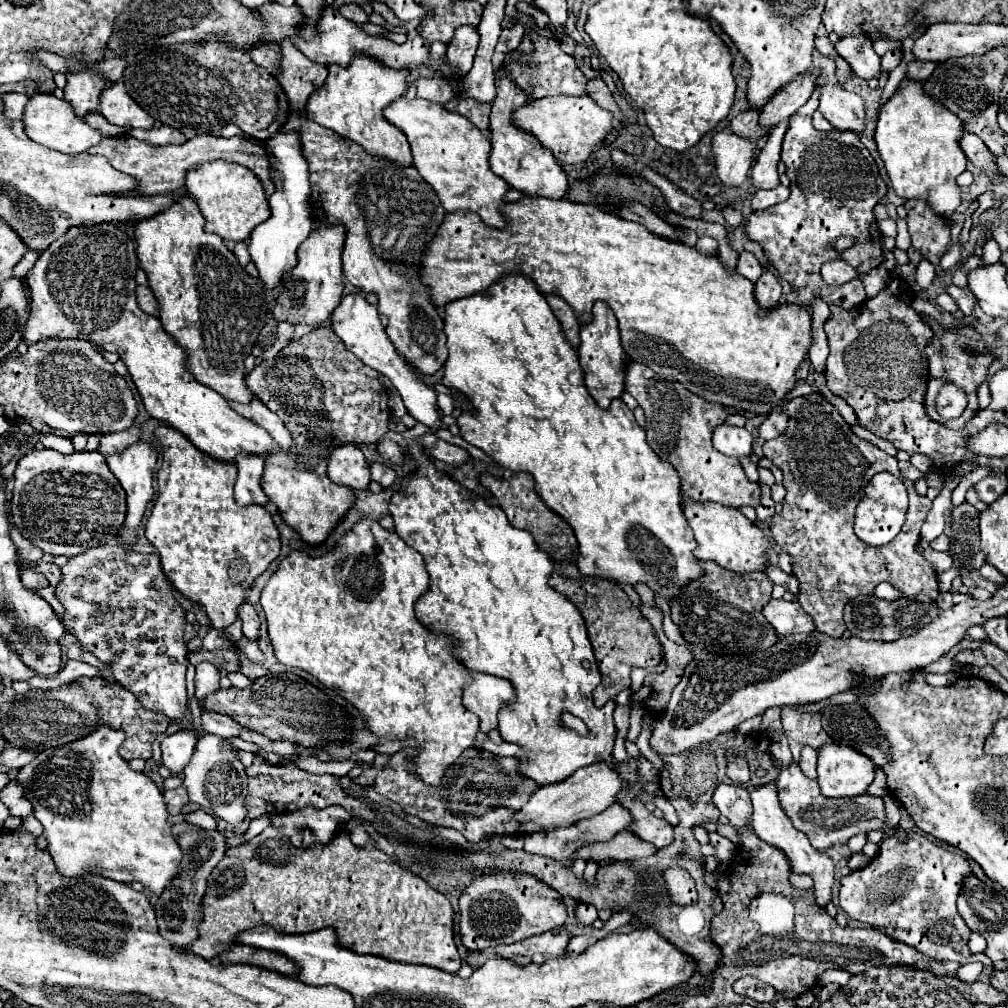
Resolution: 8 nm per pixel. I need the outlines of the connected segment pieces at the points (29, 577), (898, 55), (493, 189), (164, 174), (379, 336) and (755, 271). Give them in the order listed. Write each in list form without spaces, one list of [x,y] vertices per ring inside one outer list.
[[[24,568],[22,574],[24,574],[24,576],[20,576],[20,578],[24,578],[22,582],[24,582],[26,588],[46,588],[46,586],[48,586],[48,580],[46,580],[42,574],[34,572],[34,570]]]
[[[888,50],[884,56],[882,56],[882,70],[890,72],[894,70],[902,60],[902,50]]]
[[[400,96],[386,106],[382,114],[390,124],[406,134],[412,150],[412,164],[434,188],[446,212],[468,210],[476,212],[488,226],[504,226],[498,206],[504,204],[502,196],[510,190],[510,186],[506,186],[506,182],[490,170],[490,140],[486,134],[482,134],[466,116],[446,110],[442,104],[420,98],[408,100]]]
[[[118,136],[118,138],[102,138],[94,150],[100,150],[106,158],[110,158],[112,166],[120,172],[126,172],[138,180],[138,190],[134,194],[144,194],[144,196],[154,196],[154,194],[174,194],[176,190],[184,188],[184,176],[190,166],[200,164],[200,162],[212,162],[212,160],[226,160],[226,162],[236,162],[246,168],[250,168],[264,184],[264,190],[268,196],[272,196],[274,182],[270,176],[270,162],[268,162],[268,152],[262,144],[248,142],[244,138],[222,138],[222,136],[194,136],[186,140],[180,146],[152,146],[146,142],[140,142],[132,136]]]
[[[348,294],[342,298],[340,306],[332,312],[332,330],[340,336],[340,340],[346,344],[346,348],[350,352],[354,352],[364,364],[372,366],[374,370],[382,372],[384,376],[390,378],[390,382],[396,386],[396,390],[400,392],[402,396],[402,402],[408,410],[408,414],[428,426],[430,430],[438,430],[442,420],[440,420],[440,414],[438,414],[438,404],[436,404],[436,390],[432,386],[428,386],[424,380],[420,380],[412,366],[406,364],[406,360],[396,352],[396,348],[392,346],[390,338],[386,336],[386,330],[384,326],[380,324],[380,318],[378,318],[378,310],[376,306],[370,306],[364,298],[364,294]]]
[[[740,252],[738,256],[738,274],[744,276],[750,282],[756,282],[762,274],[762,266],[760,262],[754,258],[754,254],[750,252]]]

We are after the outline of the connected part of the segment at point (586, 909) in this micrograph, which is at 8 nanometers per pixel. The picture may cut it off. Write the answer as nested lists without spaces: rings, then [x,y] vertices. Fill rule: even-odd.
[[[588,902],[578,904],[578,908],[576,908],[576,920],[578,920],[580,924],[590,926],[596,918],[598,918],[598,912],[594,910],[594,906],[592,906],[592,904],[588,904]]]

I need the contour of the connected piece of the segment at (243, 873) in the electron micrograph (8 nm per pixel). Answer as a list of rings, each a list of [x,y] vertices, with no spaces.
[[[268,826],[256,838],[252,838],[252,840],[240,844],[240,846],[228,848],[226,856],[222,858],[222,862],[212,870],[212,874],[208,876],[208,890],[202,896],[202,920],[198,924],[198,938],[190,946],[186,946],[184,950],[186,952],[196,952],[196,954],[200,954],[206,960],[216,960],[224,950],[228,950],[230,946],[236,944],[236,936],[240,932],[256,928],[260,924],[272,926],[276,932],[282,932],[282,934],[304,934],[304,932],[316,932],[316,930],[322,930],[322,928],[332,928],[336,932],[338,944],[348,948],[348,950],[352,950],[352,952],[356,952],[356,954],[374,954],[374,956],[380,956],[380,958],[388,958],[388,960],[394,960],[394,962],[406,962],[406,964],[426,964],[426,966],[438,968],[438,970],[456,974],[460,970],[460,966],[462,966],[462,960],[460,960],[458,948],[454,944],[452,918],[454,918],[454,912],[452,912],[452,906],[450,906],[450,902],[448,902],[448,898],[444,894],[440,894],[434,888],[430,888],[420,876],[416,876],[416,874],[400,868],[398,864],[394,864],[392,858],[388,854],[380,852],[378,848],[372,848],[372,846],[370,848],[356,848],[350,842],[350,834],[346,830],[342,830],[330,844],[314,844],[310,848],[294,848],[290,844],[290,840],[282,836],[280,830]]]

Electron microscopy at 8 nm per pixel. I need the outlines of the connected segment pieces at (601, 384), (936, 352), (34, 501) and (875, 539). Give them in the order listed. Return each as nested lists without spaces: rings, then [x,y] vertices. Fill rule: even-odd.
[[[604,302],[594,304],[594,318],[590,324],[582,326],[580,330],[580,366],[584,370],[584,382],[592,398],[600,408],[608,408],[612,400],[620,398],[624,392],[624,370],[628,364],[628,356],[620,346],[620,334],[618,334],[618,322],[612,314],[612,310]]]
[[[946,330],[940,338],[932,338],[928,342],[928,388],[926,388],[926,396],[924,396],[924,408],[926,408],[926,414],[946,426],[946,428],[964,428],[966,422],[974,416],[974,406],[976,406],[976,390],[978,386],[986,380],[986,374],[988,374],[988,366],[990,362],[996,358],[996,354],[990,350],[990,346],[984,342],[984,340],[972,340],[972,338],[966,338],[958,332],[952,332],[952,330]],[[944,380],[948,382],[956,382],[956,386],[960,386],[966,394],[968,394],[968,410],[964,410],[964,414],[952,422],[944,422],[944,418],[940,418],[936,414],[936,408],[934,408],[934,398],[940,390],[940,386],[944,384]]]
[[[32,450],[22,456],[16,466],[10,512],[12,522],[24,534],[24,538],[40,546],[44,554],[62,554],[70,558],[120,534],[126,516],[126,494],[118,478],[106,466],[106,460],[100,452],[74,452],[70,456],[64,456],[56,450]]]
[[[876,474],[872,478],[872,484],[864,488],[864,496],[856,506],[856,518],[854,518],[856,536],[860,536],[860,540],[870,546],[888,544],[900,532],[904,524],[906,508],[908,508],[908,496],[906,496],[906,486],[902,484],[902,480],[892,474]]]

